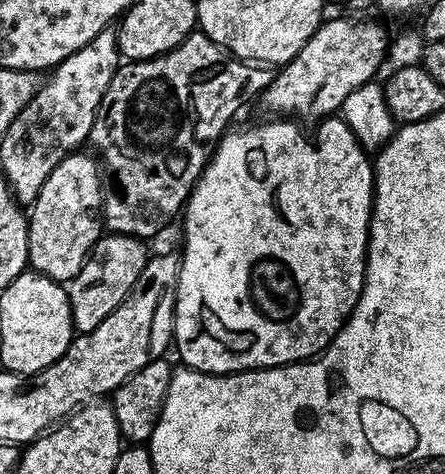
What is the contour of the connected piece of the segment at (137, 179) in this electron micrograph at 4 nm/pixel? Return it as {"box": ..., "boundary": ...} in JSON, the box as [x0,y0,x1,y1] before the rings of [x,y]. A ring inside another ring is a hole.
{"box":[88,31,274,239],"boundary":[[[201,31],[189,33],[175,49],[159,57],[119,64],[108,91],[104,91],[88,138],[105,172],[114,176],[115,189],[111,193],[109,190],[102,202],[105,228],[112,233],[147,239],[160,232],[174,216],[177,218],[210,159],[212,146],[227,132],[246,93],[261,94],[272,83],[274,74],[273,68],[234,57]]]}

